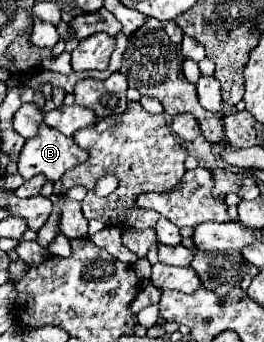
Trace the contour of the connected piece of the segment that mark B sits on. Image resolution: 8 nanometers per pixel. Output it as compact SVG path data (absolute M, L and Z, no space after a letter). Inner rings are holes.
M41 124L37 136L29 138L19 154L19 174L29 180L35 174L43 174L47 180L57 182L69 168L81 164L87 152L79 148L73 138L55 132L47 124Z

